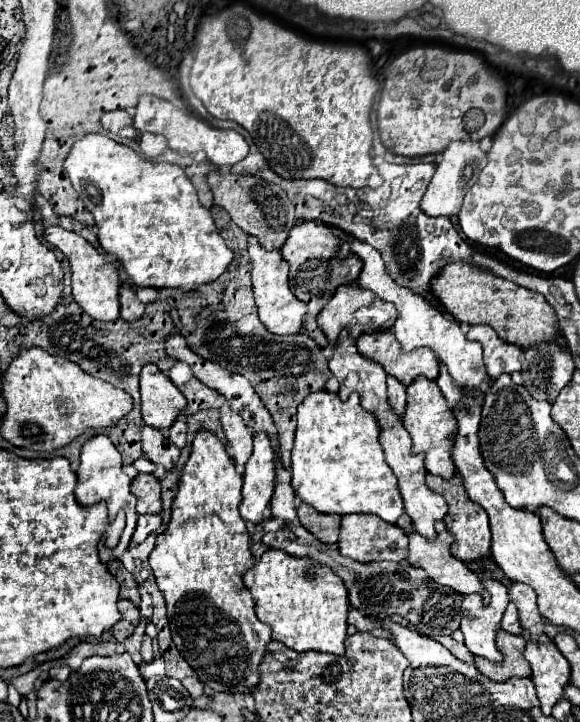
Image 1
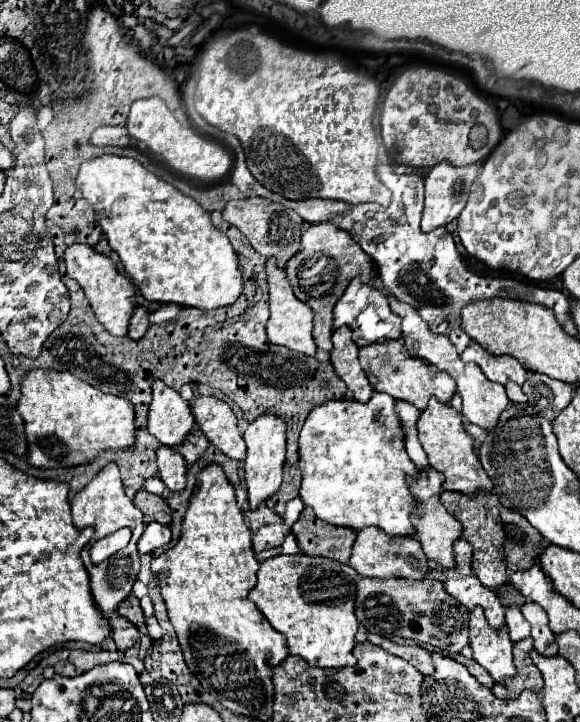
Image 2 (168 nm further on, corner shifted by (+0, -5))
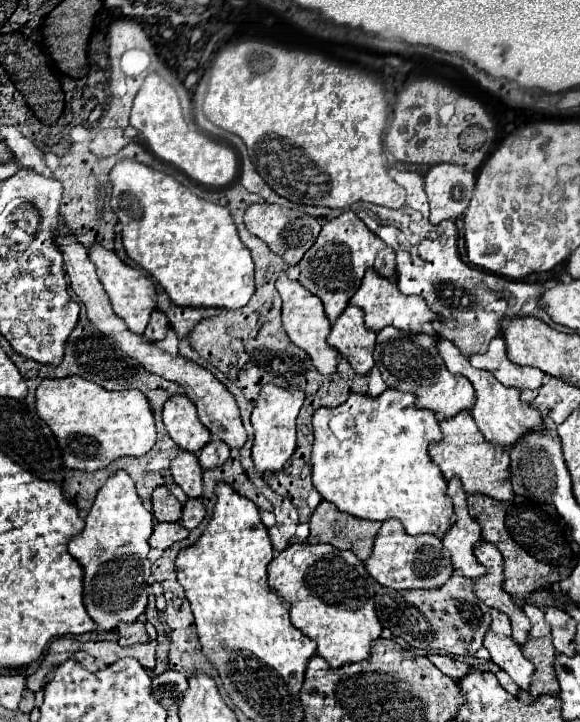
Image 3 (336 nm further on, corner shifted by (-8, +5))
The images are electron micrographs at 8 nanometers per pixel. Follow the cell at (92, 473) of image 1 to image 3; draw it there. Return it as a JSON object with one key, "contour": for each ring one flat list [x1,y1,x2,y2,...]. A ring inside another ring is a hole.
{"contour":[[119,470,99,490,83,532,67,548,83,568,83,602,99,630,115,630,119,622,135,622,145,612,147,578,151,574,151,562,147,560,151,532,153,514,145,510,129,474]]}

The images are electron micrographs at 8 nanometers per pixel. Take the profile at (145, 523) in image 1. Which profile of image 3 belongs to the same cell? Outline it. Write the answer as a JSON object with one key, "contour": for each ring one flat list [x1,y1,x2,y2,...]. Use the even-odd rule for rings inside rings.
{"contour":[[159,522,149,538,149,544,151,548,169,548,173,542,177,540,183,540,189,536,189,530,183,528,181,522]]}

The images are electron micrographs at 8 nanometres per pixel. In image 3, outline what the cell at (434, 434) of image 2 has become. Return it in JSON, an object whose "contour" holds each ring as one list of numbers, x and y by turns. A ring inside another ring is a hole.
{"contour":[[459,412,457,416,439,424,443,430,443,440,439,444,431,444,429,456,439,466,445,480,459,478,467,494,483,494,503,502,511,500,513,488,509,480,509,454,485,440,469,412]]}

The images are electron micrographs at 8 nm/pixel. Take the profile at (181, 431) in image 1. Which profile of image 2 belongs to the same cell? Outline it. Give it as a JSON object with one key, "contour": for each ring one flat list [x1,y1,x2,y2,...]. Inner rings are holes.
{"contour":[[189,434,189,438,183,440,183,446,177,446,179,454,183,454,183,458,189,464,193,464,205,452,205,448,207,448,207,438,203,434,199,434,199,436]]}

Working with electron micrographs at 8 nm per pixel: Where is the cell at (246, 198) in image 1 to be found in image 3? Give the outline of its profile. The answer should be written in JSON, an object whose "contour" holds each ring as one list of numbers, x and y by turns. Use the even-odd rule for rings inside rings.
{"contour":[[253,204,253,206,249,206,245,212,245,226,253,236,267,242,269,248,277,256,281,256,289,266,299,264,303,254,315,244,315,240,321,232,321,222,317,218,307,216,303,212,297,212,297,210,281,208,277,204]]}

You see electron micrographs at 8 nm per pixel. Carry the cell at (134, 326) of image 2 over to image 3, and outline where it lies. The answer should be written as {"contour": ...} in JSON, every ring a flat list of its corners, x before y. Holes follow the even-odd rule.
{"contour":[[155,310,155,312,151,314,151,322,149,322,147,330,145,330,145,338,147,338,149,342,163,340,165,334,167,334,167,330,169,330,169,320,167,320,167,316,165,316,163,312]]}

